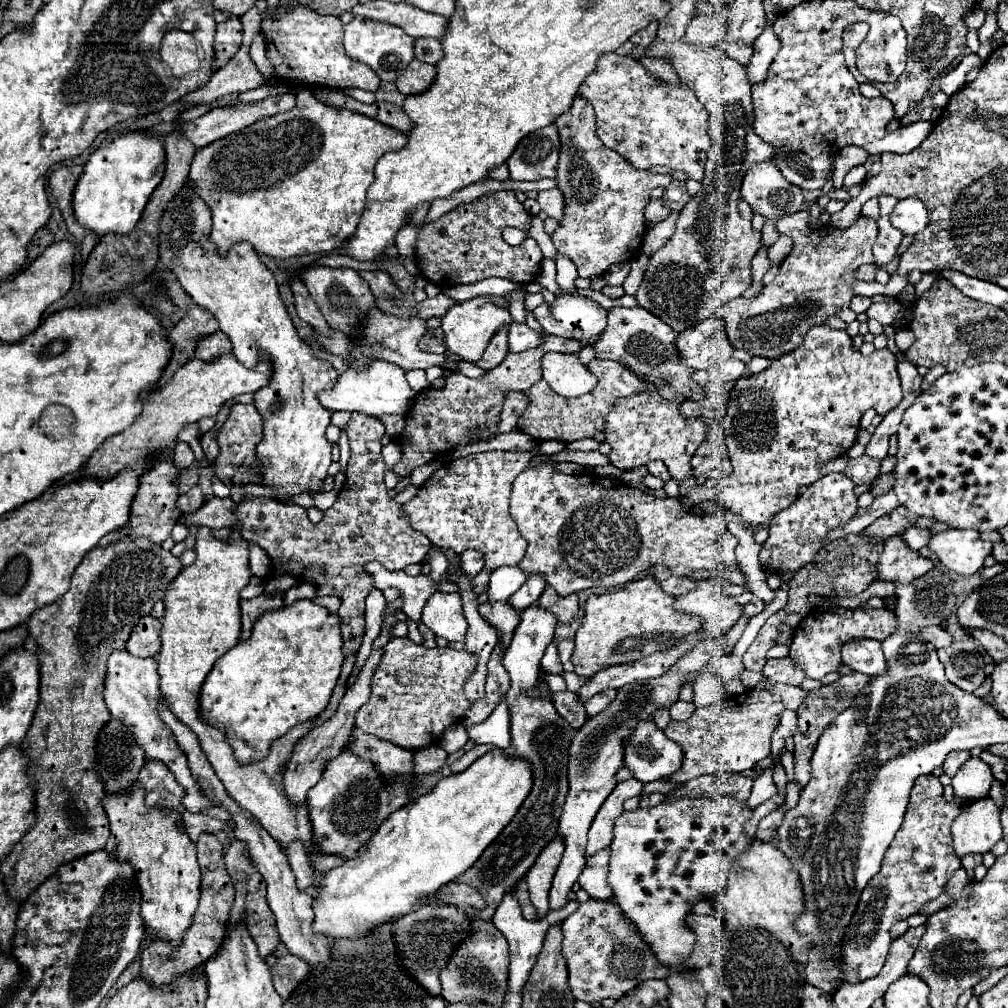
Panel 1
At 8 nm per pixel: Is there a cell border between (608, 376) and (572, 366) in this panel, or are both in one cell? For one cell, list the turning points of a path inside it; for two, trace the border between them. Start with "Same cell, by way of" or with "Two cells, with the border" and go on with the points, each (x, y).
Two cells, with the border (542, 379), (559, 396), (564, 396), (565, 398), (579, 397), (594, 390), (595, 386), (599, 383), (595, 371), (587, 366)

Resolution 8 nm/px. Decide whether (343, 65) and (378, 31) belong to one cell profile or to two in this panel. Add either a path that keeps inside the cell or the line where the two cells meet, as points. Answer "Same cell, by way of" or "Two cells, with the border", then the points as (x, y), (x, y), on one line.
Two cells, with the border (345, 25), (344, 47), (346, 53), (351, 58), (360, 60), (363, 64), (370, 66), (382, 81)

